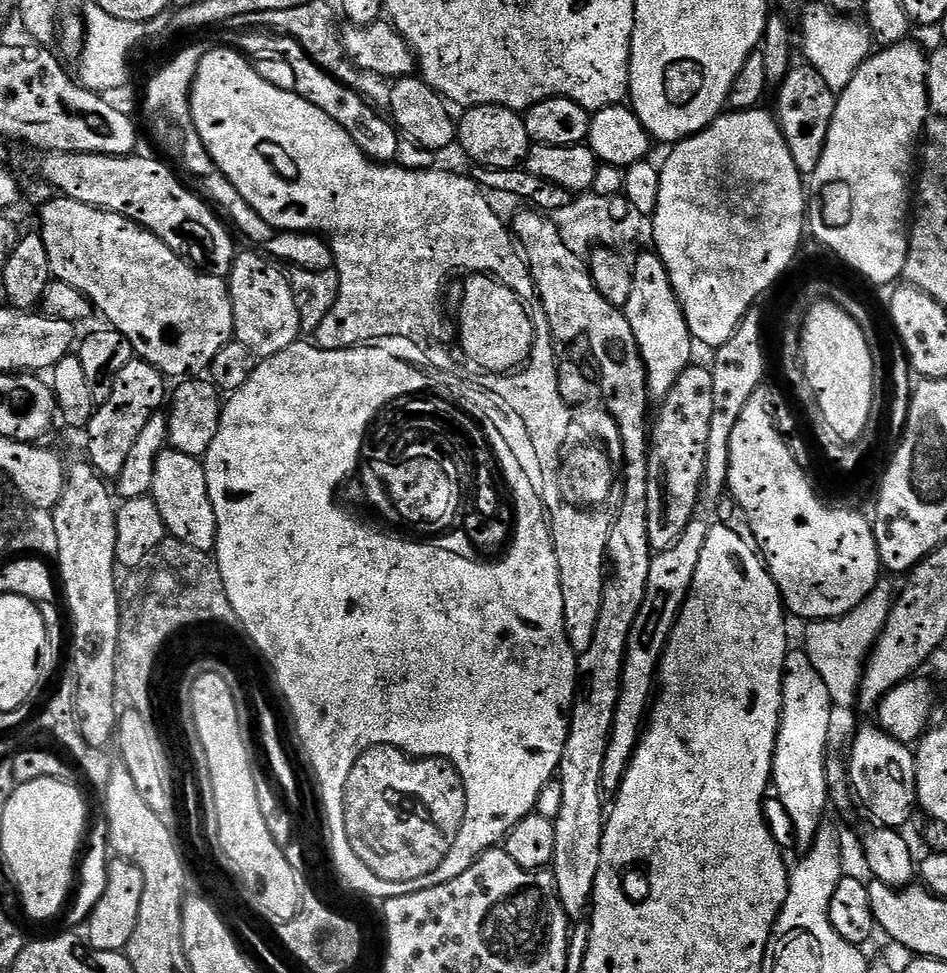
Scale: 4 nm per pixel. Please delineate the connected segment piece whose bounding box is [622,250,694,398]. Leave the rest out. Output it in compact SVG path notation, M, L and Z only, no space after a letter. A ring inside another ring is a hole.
M648 250L634 260L632 281L634 290L622 311L630 322L630 330L634 330L634 342L638 342L638 350L646 366L649 397L663 398L670 394L674 382L678 382L681 374L693 363L692 332L672 289L670 274L666 274L666 266L655 250Z

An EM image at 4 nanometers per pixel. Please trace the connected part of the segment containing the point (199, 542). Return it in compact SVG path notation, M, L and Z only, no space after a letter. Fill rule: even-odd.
M175 450L161 452L154 466L154 482L150 495L158 506L158 514L162 514L162 522L168 527L168 536L171 539L181 540L186 546L194 546L194 550L206 553L215 549L214 506L210 502L206 486L204 465L197 457Z

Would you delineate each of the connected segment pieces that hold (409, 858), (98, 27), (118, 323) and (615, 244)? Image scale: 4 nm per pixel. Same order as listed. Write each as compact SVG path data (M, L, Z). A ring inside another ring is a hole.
M376 740L376 744L368 744L368 748L360 748L360 752L356 752L356 760L352 760L348 776L344 776L344 788L340 792L340 821L344 823L344 833L354 854L366 862L369 870L378 874L380 884L417 884L418 878L434 874L434 870L438 870L444 860L449 860L452 848L456 848L460 841L460 832L464 832L464 827L468 824L468 780L464 780L464 772L460 772L460 764L456 764L452 756L440 756L440 752L412 752L412 748L404 748L404 744L388 744L388 740Z
M88 2L82 11L84 21L84 48L78 57L80 63L79 83L92 92L112 94L115 88L120 88L128 80L128 59L132 51L143 42L147 36L160 36L164 32L165 21L155 20L123 20L114 18L114 14L106 14L94 2ZM164 23L164 24L163 24Z
M61 195L41 208L38 231L42 242L46 242L46 254L50 254L53 277L80 291L93 309L128 339L139 359L153 364L165 377L196 378L211 369L214 356L224 346L233 343L234 310L225 277L208 276L193 268L154 233L117 212L86 206Z
M595 194L577 195L570 206L554 213L554 219L562 242L577 250L591 250L597 246L625 250L631 244L647 241L652 235L651 216L641 214L635 206L630 206L622 194L614 198L602 198Z

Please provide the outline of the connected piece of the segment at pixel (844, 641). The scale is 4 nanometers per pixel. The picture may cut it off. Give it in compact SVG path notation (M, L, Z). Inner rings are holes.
M887 582L874 586L872 593L854 610L837 620L813 620L804 632L802 648L807 652L814 669L826 682L830 698L837 709L848 708L857 703L864 669L871 657L872 650L880 639L880 632L886 626L894 603L894 588Z

